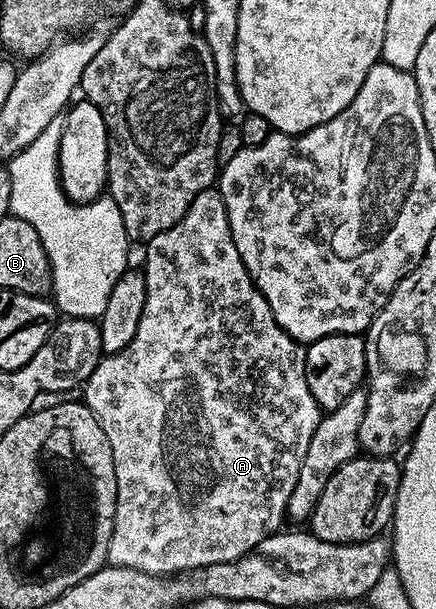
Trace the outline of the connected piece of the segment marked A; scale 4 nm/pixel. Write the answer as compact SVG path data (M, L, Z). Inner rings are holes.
M218 187L201 190L182 218L169 226L169 230L146 241L145 248L147 261L141 265L141 271L147 293L141 326L137 326L137 334L133 334L133 342L129 342L125 350L104 355L100 359L93 374L89 374L82 385L81 400L95 415L101 430L105 430L105 438L109 438L117 474L117 510L107 564L141 570L150 576L174 576L198 572L247 556L265 538L284 527L289 494L293 494L293 486L297 486L297 474L301 474L301 462L305 462L305 450L309 450L313 430L317 430L319 425L321 409L309 390L306 347L281 330L277 318L273 318L273 310L269 310L269 302L265 302L249 270L245 270L245 262L241 262L241 254L237 254L237 246L229 230L229 214Z

